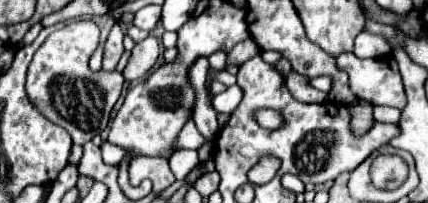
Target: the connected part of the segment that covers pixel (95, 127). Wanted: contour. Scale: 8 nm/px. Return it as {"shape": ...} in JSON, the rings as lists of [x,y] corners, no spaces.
{"shape":[[[73,21],[51,33],[37,49],[27,69],[27,95],[31,103],[53,123],[69,131],[75,145],[85,145],[99,135],[123,89],[123,75],[117,71],[91,71],[89,57],[99,45],[99,27],[93,21]]]}

